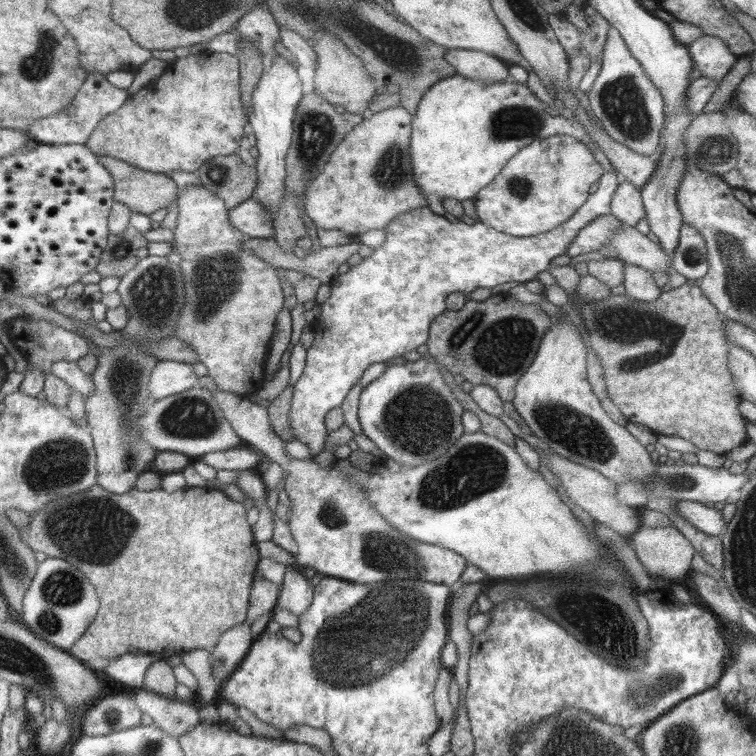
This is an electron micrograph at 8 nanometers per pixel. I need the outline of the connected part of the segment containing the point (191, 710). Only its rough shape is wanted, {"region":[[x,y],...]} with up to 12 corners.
{"region":[[148,689],[136,706],[173,737],[190,732],[199,709]]}

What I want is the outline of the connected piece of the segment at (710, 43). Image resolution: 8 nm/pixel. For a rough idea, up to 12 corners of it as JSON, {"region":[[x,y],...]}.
{"region":[[704,34],[687,46],[716,88],[737,63],[725,40]]}

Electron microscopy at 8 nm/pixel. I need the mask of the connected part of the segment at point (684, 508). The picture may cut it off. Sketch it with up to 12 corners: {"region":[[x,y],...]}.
{"region":[[679,501],[677,511],[698,530],[721,536],[723,512],[708,504]]}

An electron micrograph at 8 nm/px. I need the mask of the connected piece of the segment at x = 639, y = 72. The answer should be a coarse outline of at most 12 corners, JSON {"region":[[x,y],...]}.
{"region":[[608,27],[589,93],[605,131],[636,154],[662,146],[663,96]]}

